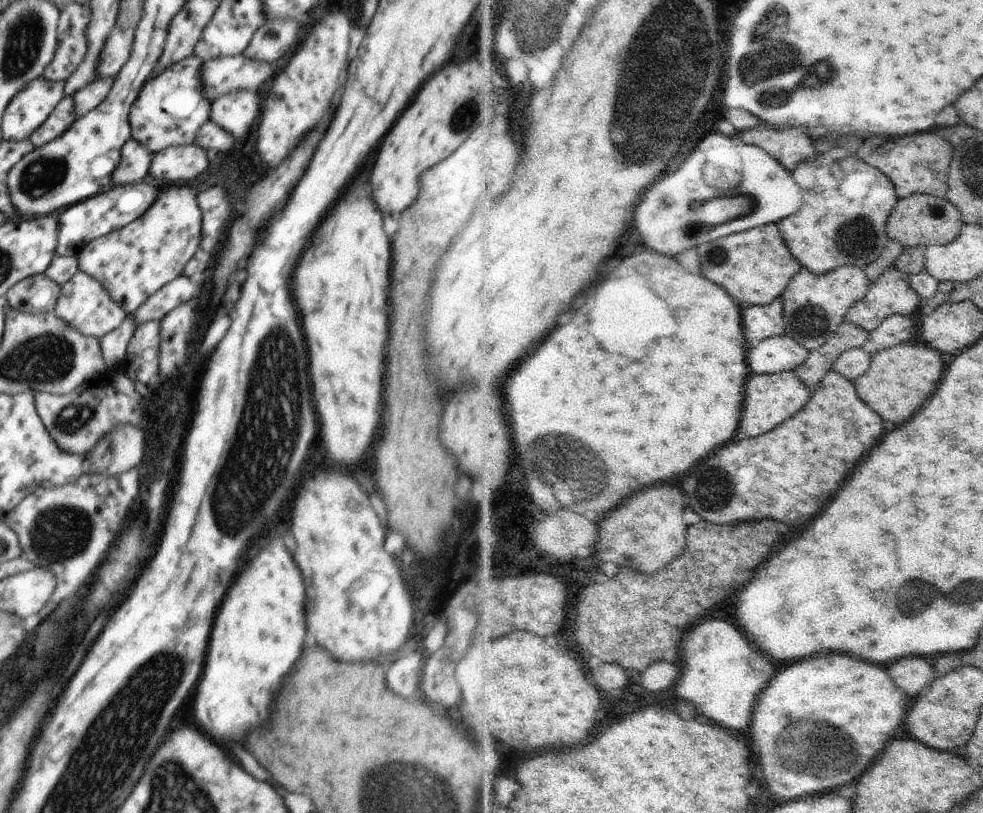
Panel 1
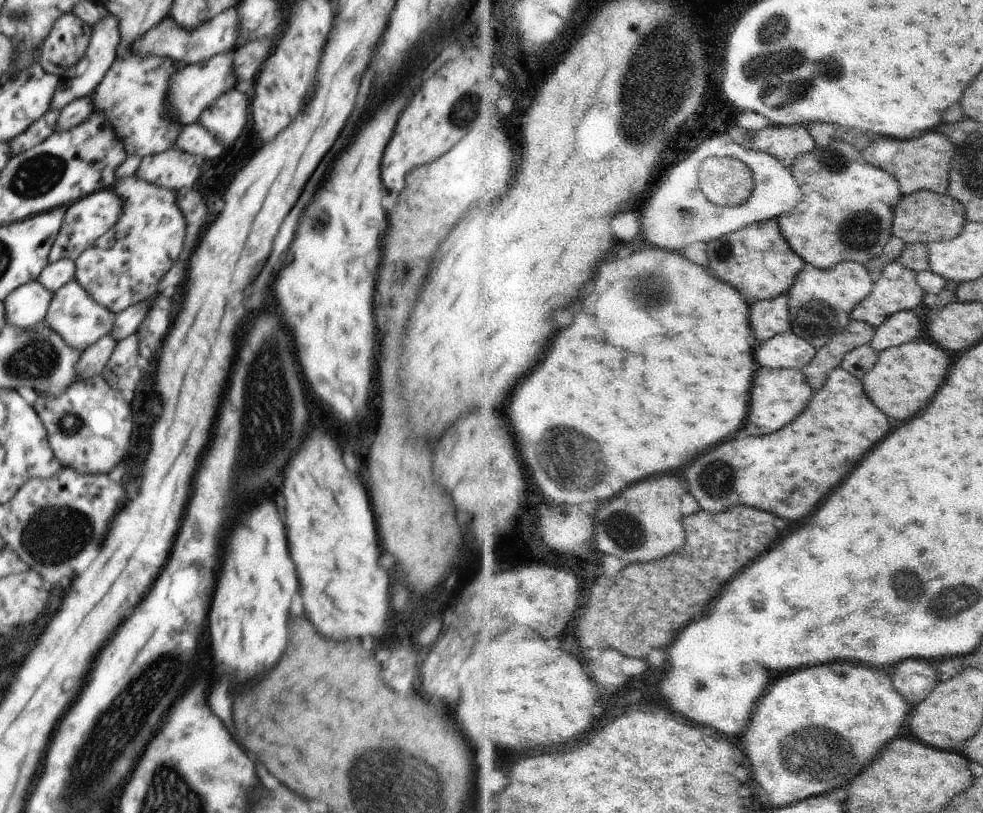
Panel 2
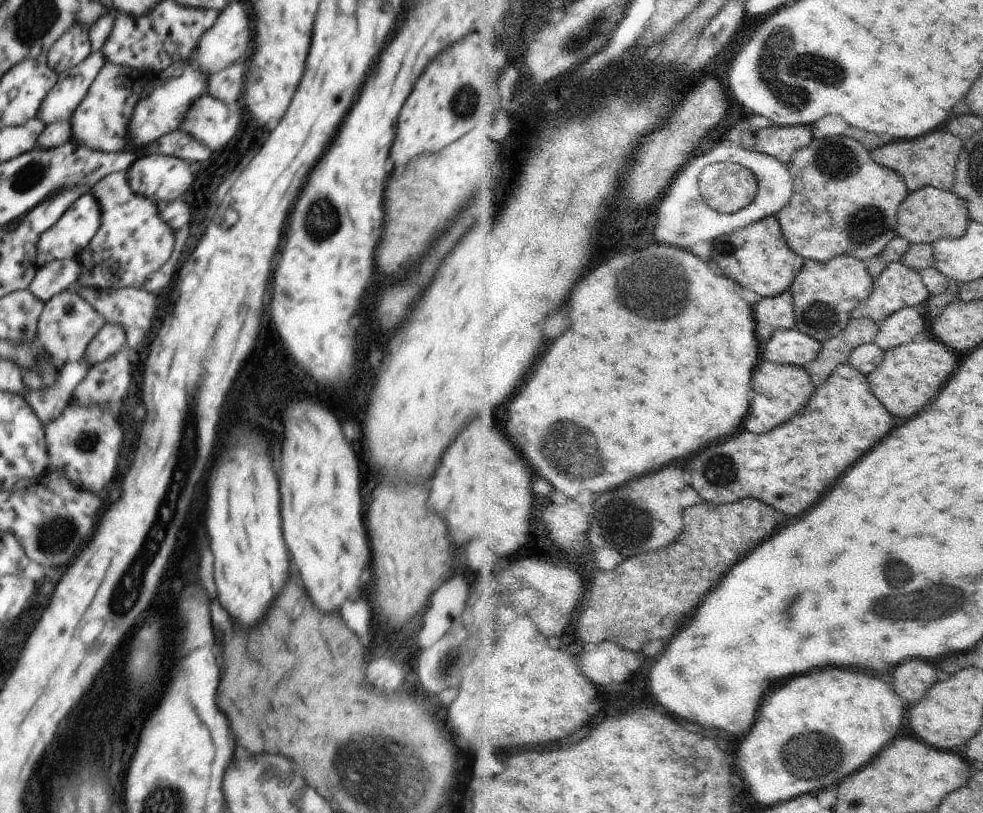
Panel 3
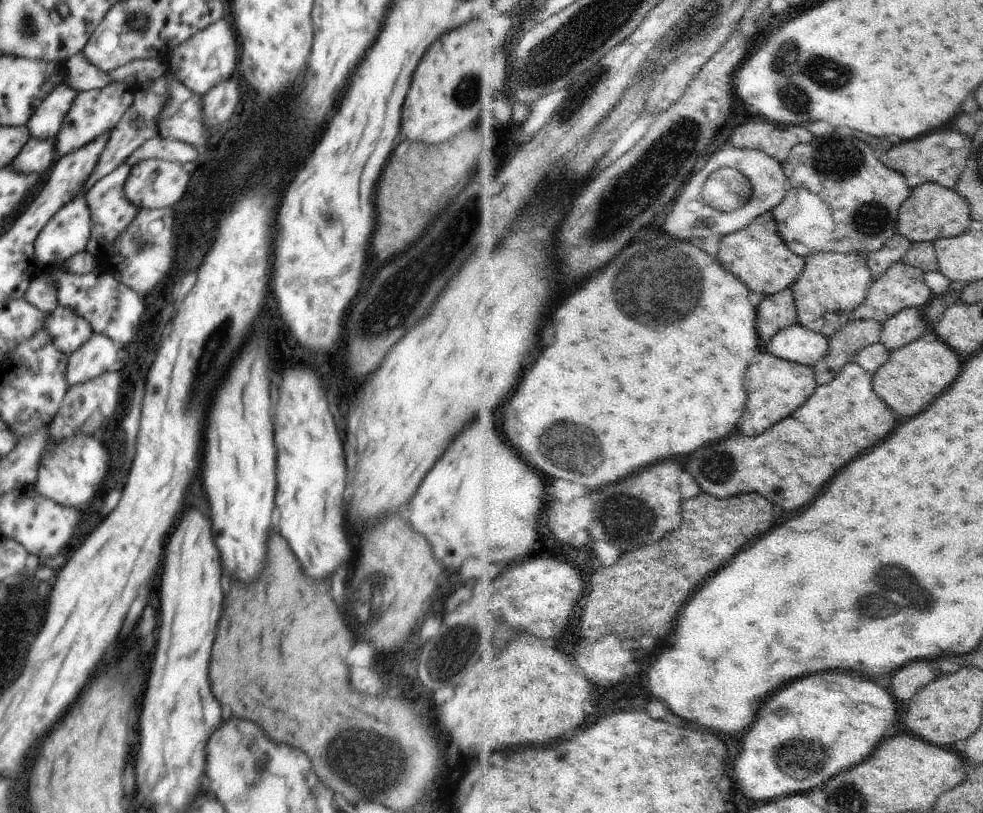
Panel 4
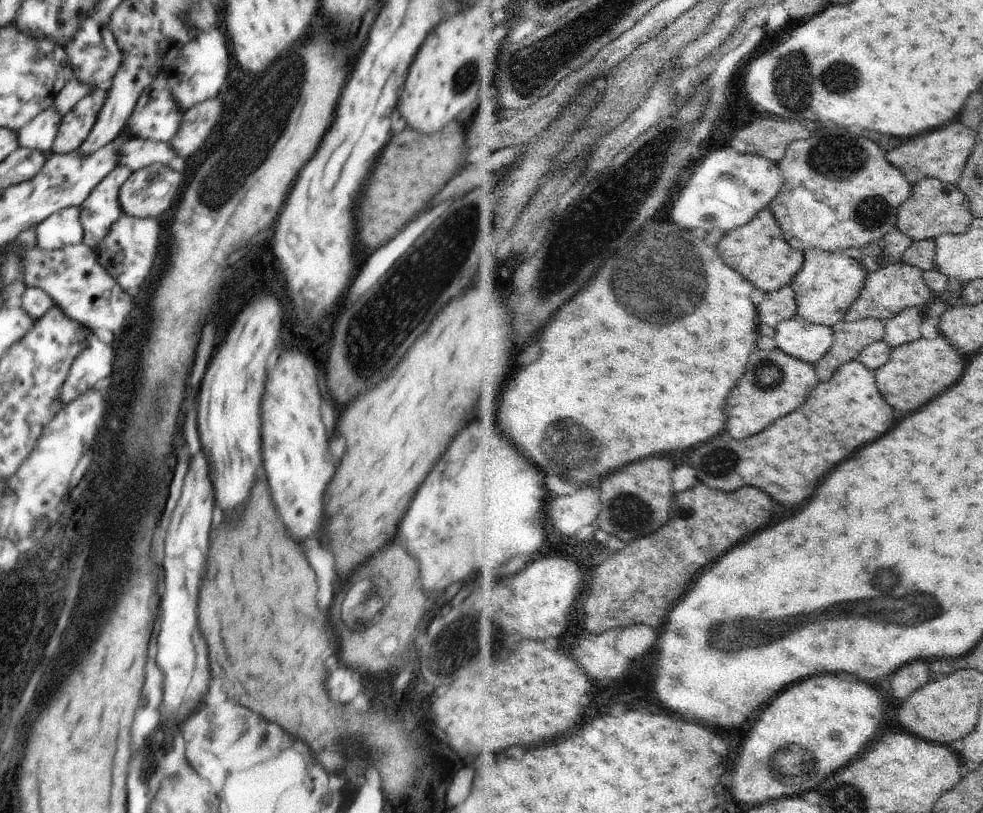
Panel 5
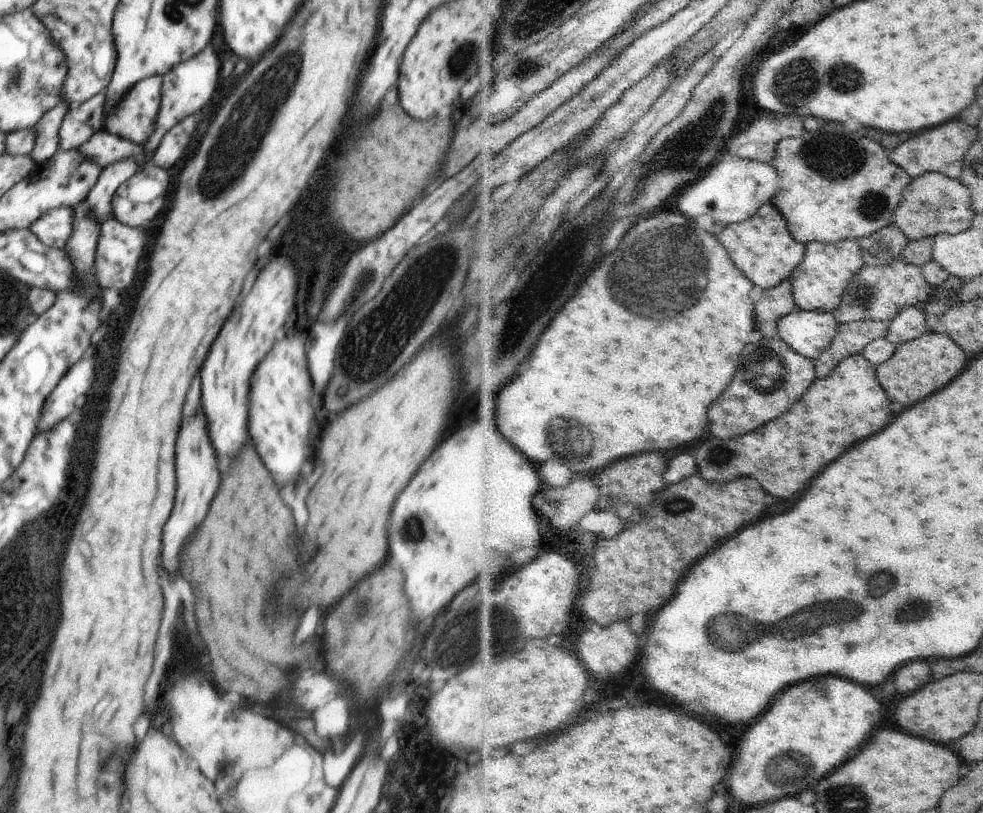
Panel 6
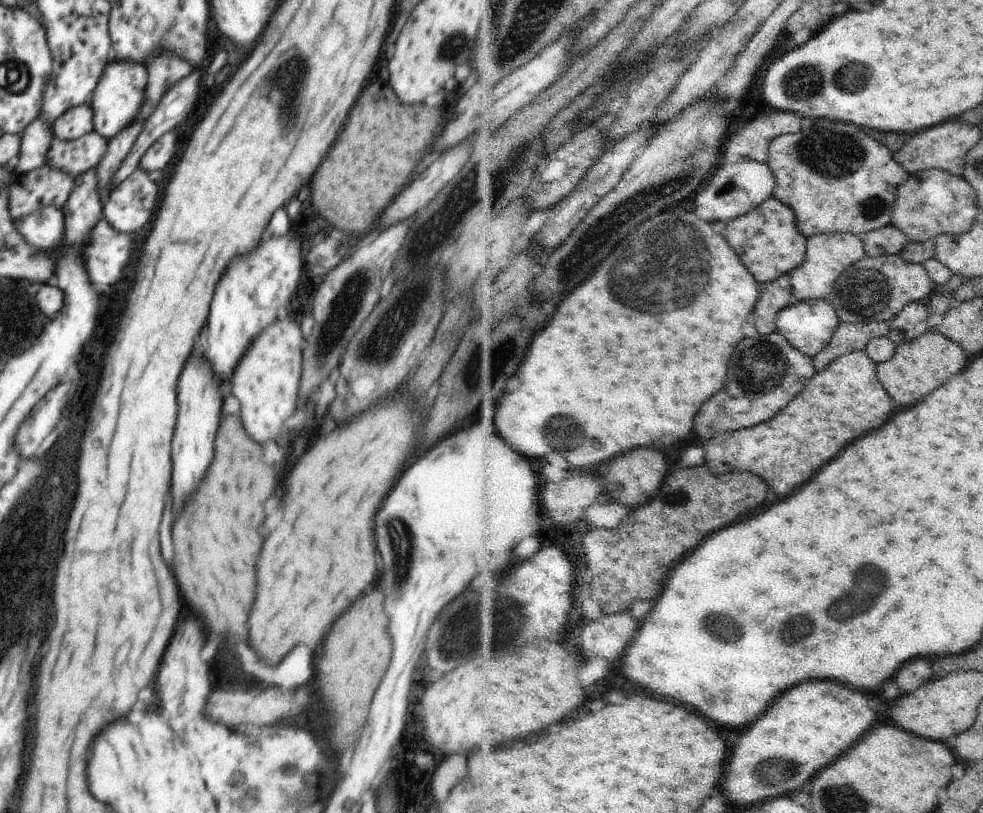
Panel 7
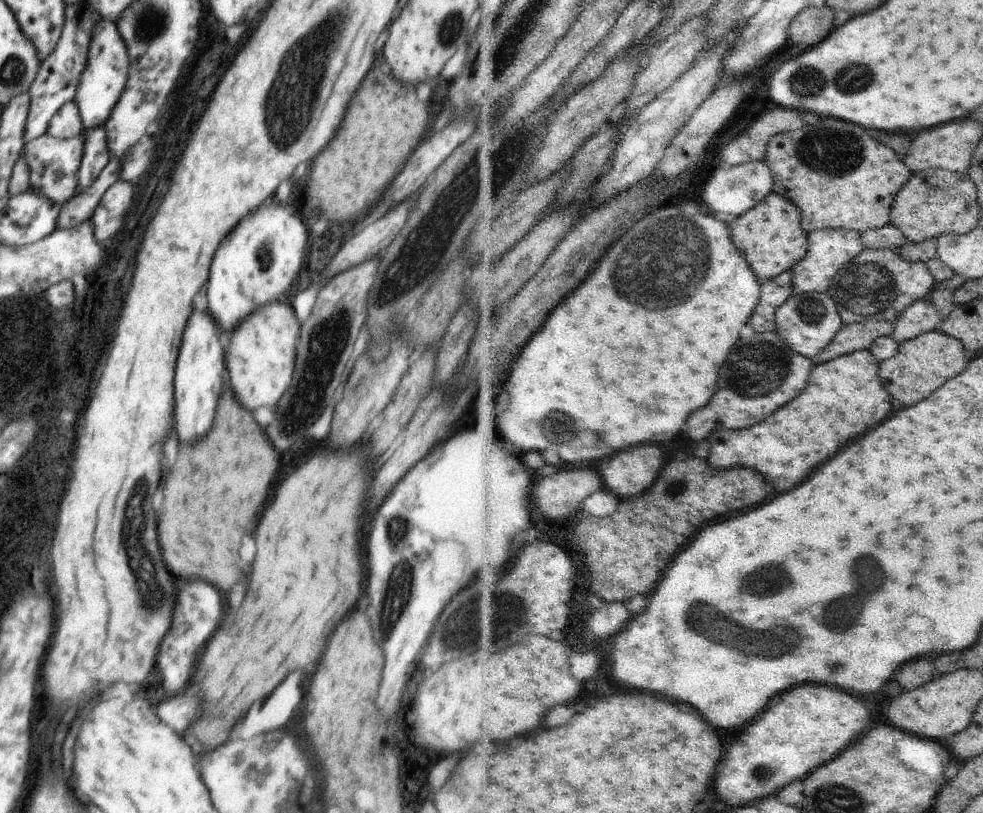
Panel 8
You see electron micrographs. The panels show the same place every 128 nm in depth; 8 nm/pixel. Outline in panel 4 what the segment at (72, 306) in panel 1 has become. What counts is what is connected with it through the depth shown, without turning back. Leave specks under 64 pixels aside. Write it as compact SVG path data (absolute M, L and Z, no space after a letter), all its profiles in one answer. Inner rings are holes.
M60 305L46 315L43 326L52 336L54 346L68 357L94 333L92 326L82 316Z

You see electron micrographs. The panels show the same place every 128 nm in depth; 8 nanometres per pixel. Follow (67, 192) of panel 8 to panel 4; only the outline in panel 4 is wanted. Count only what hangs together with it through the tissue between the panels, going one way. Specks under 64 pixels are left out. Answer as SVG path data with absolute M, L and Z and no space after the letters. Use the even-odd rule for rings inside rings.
M156 136L156 138L150 138L148 142L144 142L142 146L138 146L138 148L128 156L124 163L129 167L133 167L143 160L162 158L162 160L186 164L186 162L192 162L198 158L196 148L197 147L194 145L174 140L174 138Z

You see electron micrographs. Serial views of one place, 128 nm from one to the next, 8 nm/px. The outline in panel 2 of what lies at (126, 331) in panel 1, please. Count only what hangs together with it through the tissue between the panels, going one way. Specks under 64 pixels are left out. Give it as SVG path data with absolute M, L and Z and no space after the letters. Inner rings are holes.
M106 335L86 348L86 350L83 350L82 358L76 364L78 378L74 380L74 383L80 382L80 380L97 379L99 375L102 375L104 366L108 364L116 344L117 342L112 336Z

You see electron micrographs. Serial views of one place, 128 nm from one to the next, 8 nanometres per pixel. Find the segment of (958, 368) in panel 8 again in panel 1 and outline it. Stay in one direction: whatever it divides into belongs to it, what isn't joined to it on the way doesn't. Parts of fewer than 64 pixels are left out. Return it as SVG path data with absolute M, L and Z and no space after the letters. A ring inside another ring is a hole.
M906 343L875 355L868 374L859 378L856 384L860 396L871 404L884 420L904 426L924 408L926 400L934 394L940 380L943 380L942 372L944 372L944 360L936 349L921 343Z

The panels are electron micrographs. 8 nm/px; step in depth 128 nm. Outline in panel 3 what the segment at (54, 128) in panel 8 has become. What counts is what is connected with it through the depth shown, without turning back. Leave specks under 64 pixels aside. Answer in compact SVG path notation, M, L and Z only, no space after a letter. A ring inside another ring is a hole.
M105 64L104 66L102 66L102 70L100 70L100 74L96 76L96 80L94 80L94 82L92 82L92 84L90 85L90 88L88 88L88 92L86 92L86 96L84 96L84 100L82 100L82 102L78 104L76 110L74 110L71 118L69 119L70 126L72 126L72 134L70 134L69 140L74 142L74 144L82 144L82 146L86 146L86 148L90 148L90 150L99 150L100 152L121 152L123 154L129 154L129 153L124 153L124 150L128 150L128 148L130 148L130 138L128 138L128 126L130 126L130 118L132 118L132 110L134 110L134 106L136 106L136 102L138 102L138 100L140 100L140 98L144 96L144 88L146 88L146 86L148 86L148 84L150 84L152 80L154 80L154 76L153 74L150 73L150 71L147 71L144 73L144 75L140 76L140 72L138 72L138 70L132 70L132 68L126 68L126 66L116 66L115 64Z

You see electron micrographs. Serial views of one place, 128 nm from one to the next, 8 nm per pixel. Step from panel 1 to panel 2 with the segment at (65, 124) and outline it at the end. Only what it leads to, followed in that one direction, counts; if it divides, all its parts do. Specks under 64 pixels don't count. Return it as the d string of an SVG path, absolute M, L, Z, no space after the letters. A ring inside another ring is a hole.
M49 110L39 118L26 130L22 132L20 136L16 136L14 140L6 142L10 146L10 156L16 156L17 154L22 154L26 150L34 148L37 144L44 142L47 137L54 134L56 131L56 122L59 122L60 111Z

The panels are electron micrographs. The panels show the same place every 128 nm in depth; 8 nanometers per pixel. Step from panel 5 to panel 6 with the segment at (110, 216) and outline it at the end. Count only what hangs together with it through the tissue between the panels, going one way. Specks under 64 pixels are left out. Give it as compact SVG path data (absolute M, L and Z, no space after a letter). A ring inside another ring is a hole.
M120 160L105 166L98 174L96 184L84 199L84 204L92 218L96 218L101 224L102 218L106 218L112 212L112 200L119 186L136 174L139 166L132 160Z

